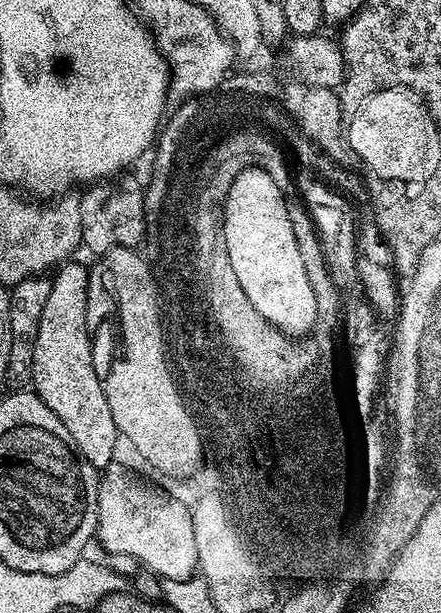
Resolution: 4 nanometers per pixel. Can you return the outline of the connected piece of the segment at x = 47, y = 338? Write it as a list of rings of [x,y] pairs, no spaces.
[[[68,260],[54,271],[49,288],[49,300],[41,312],[41,328],[37,328],[37,344],[33,344],[33,364],[30,385],[35,393],[53,408],[57,420],[69,428],[69,436],[77,448],[97,468],[106,468],[116,461],[115,441],[121,435],[113,424],[109,400],[103,391],[101,374],[95,371],[91,355],[91,334],[87,331],[87,293],[91,275],[88,267]]]

